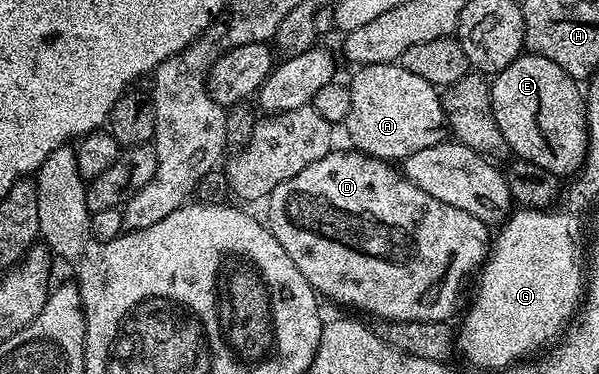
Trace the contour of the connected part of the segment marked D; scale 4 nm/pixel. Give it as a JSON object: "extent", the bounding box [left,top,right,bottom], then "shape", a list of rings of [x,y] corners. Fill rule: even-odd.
{"extent":[266,148,492,323],"shape":[[[335,148],[331,150],[328,156],[316,160],[316,164],[308,164],[304,172],[296,172],[292,180],[284,180],[284,184],[276,184],[276,188],[271,192],[266,206],[266,218],[270,231],[280,240],[284,252],[300,268],[304,280],[319,295],[331,298],[334,302],[339,302],[342,306],[355,306],[358,310],[363,310],[366,314],[375,314],[373,317],[387,322],[407,322],[408,320],[420,320],[421,322],[444,322],[449,323],[450,317],[454,313],[457,315],[458,301],[462,298],[462,285],[466,282],[466,277],[473,275],[481,267],[482,263],[487,261],[490,247],[492,245],[492,230],[487,223],[480,221],[476,216],[468,212],[460,212],[460,208],[452,208],[452,204],[440,204],[436,196],[428,196],[412,180],[403,176],[401,169],[394,170],[389,161],[381,158],[371,158],[369,154],[362,153],[361,150],[353,148]]]}

